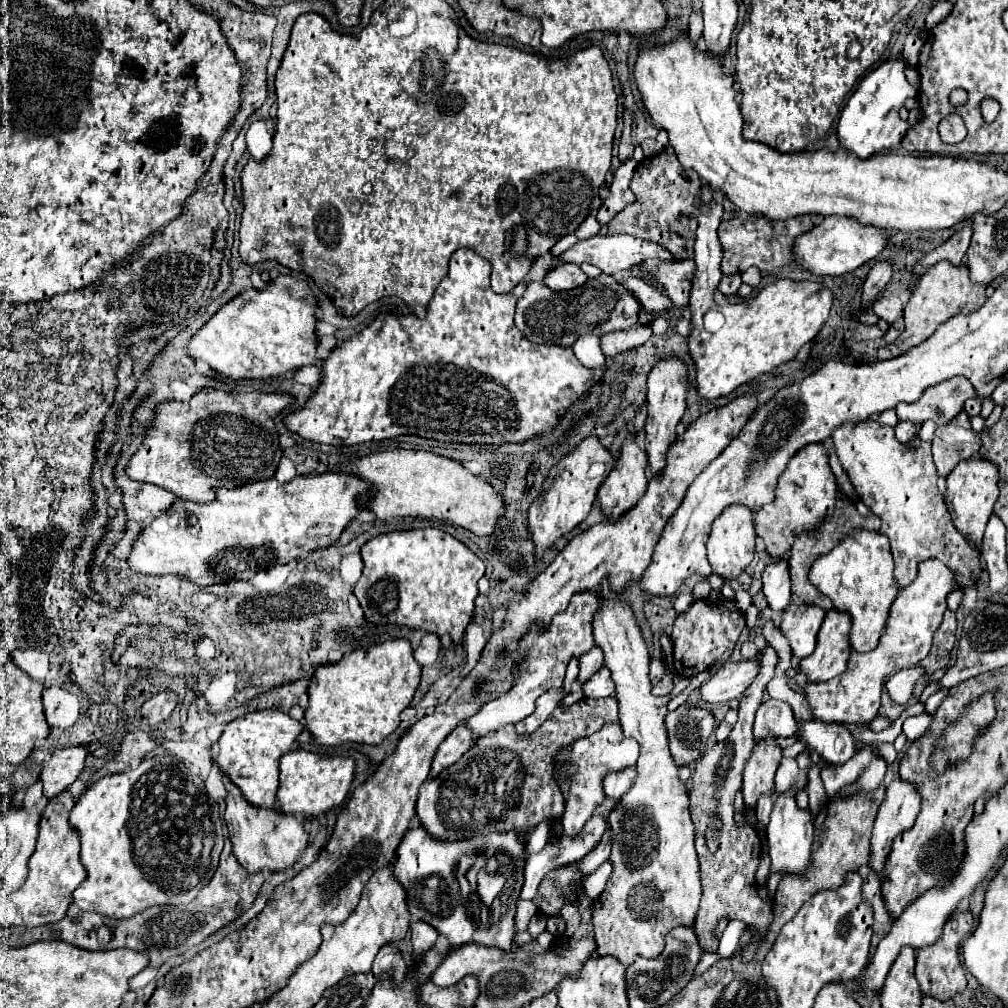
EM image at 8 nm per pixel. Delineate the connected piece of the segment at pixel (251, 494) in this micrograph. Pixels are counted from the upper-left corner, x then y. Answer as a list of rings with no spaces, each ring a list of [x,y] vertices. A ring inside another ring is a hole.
[[[321,473],[321,475],[301,475],[301,477],[295,477],[291,479],[289,483],[279,483],[275,477],[273,479],[265,479],[265,481],[257,481],[257,483],[249,483],[249,485],[243,485],[243,487],[235,487],[235,489],[217,489],[217,497],[215,501],[207,503],[207,505],[199,505],[199,503],[191,503],[191,501],[175,501],[175,505],[171,505],[169,511],[165,511],[161,517],[157,517],[153,521],[153,525],[149,525],[147,529],[141,531],[141,535],[137,537],[135,545],[133,545],[133,551],[131,551],[131,557],[129,557],[129,565],[139,571],[139,573],[145,573],[145,575],[179,575],[179,577],[187,577],[189,581],[201,585],[201,587],[207,587],[207,585],[215,585],[215,583],[227,583],[231,579],[251,579],[255,573],[259,571],[265,571],[273,565],[283,565],[283,563],[289,563],[291,559],[299,559],[303,553],[309,553],[309,551],[315,551],[315,549],[321,549],[321,547],[329,547],[333,545],[341,531],[355,519],[357,513],[363,511],[363,505],[357,503],[357,497],[371,497],[373,493],[373,487],[363,481],[361,477],[355,477],[355,475],[347,475],[347,473]]]

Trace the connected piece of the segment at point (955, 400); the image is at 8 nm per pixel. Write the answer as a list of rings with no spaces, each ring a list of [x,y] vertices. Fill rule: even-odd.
[[[953,377],[927,389],[917,403],[899,403],[895,413],[899,421],[909,419],[923,423],[931,419],[937,425],[945,425],[961,413],[963,403],[971,397],[975,397],[973,385],[965,381],[965,377]]]

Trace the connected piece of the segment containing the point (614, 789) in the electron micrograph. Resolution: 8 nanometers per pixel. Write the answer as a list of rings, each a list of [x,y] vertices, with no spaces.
[[[629,767],[629,769],[619,771],[619,773],[605,775],[605,779],[603,779],[605,797],[619,799],[629,789],[629,785],[633,785],[633,779],[635,779],[633,775],[635,775],[635,767]]]

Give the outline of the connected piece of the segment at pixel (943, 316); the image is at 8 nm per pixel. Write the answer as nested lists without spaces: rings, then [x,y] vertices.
[[[941,261],[937,265],[933,265],[921,279],[919,283],[915,285],[915,291],[909,299],[909,303],[905,305],[903,309],[903,323],[905,323],[905,329],[901,331],[901,335],[897,337],[895,343],[887,343],[883,347],[877,349],[877,359],[883,361],[883,359],[893,359],[901,353],[905,353],[907,349],[923,343],[929,333],[933,333],[941,323],[945,323],[947,319],[963,313],[963,315],[969,315],[973,311],[977,311],[985,301],[987,301],[987,289],[985,285],[977,285],[969,279],[969,271],[965,265],[959,265],[959,267],[953,267],[951,263],[947,261]]]

